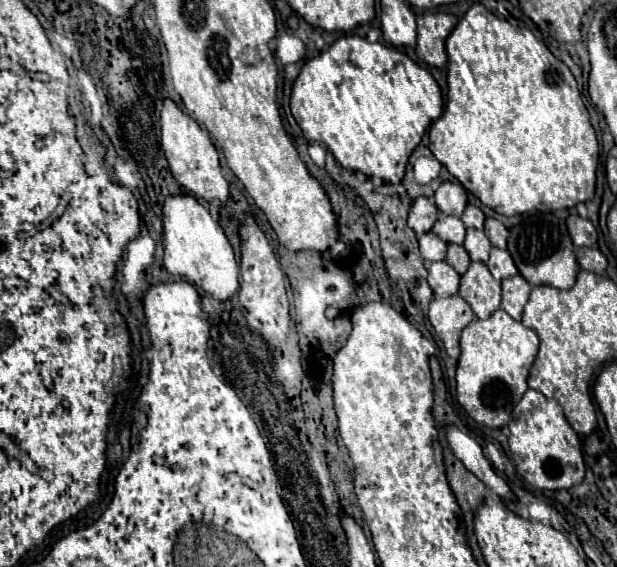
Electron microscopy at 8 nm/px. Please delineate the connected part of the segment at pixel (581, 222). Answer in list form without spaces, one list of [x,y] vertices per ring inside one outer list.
[[[569,215],[567,229],[575,247],[591,247],[597,243],[597,231],[589,219],[583,219],[579,215]]]

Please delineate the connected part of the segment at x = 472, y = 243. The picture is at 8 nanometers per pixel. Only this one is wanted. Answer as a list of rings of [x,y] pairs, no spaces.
[[[467,229],[463,247],[467,249],[471,261],[487,263],[489,251],[491,251],[491,243],[489,243],[489,239],[487,239],[487,235],[483,231],[479,231],[479,229]]]

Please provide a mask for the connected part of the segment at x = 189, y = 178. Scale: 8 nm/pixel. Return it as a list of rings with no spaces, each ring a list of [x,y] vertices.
[[[171,99],[163,101],[161,109],[161,149],[169,163],[171,175],[195,197],[219,197],[221,203],[229,197],[229,184],[222,175],[219,155],[207,131],[195,119],[183,113]]]

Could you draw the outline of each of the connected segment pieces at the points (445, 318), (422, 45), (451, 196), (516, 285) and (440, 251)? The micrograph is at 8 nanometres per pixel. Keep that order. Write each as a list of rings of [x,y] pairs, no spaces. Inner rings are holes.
[[[435,297],[429,305],[429,321],[437,333],[437,337],[443,341],[445,351],[451,359],[459,357],[459,337],[461,331],[473,321],[471,307],[459,297]]]
[[[449,13],[417,15],[417,47],[415,53],[427,65],[443,69],[447,65],[445,39],[453,31],[457,19]]]
[[[443,181],[435,191],[435,205],[445,215],[461,215],[467,205],[467,191],[457,181]]]
[[[513,275],[511,279],[503,279],[503,299],[501,299],[501,309],[505,309],[515,321],[521,319],[523,307],[529,301],[531,285],[521,277]]]
[[[425,233],[419,237],[419,249],[421,255],[429,261],[443,261],[447,253],[447,243],[443,243],[435,233]]]

